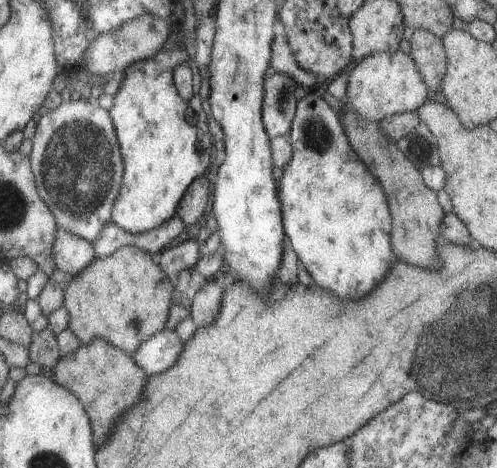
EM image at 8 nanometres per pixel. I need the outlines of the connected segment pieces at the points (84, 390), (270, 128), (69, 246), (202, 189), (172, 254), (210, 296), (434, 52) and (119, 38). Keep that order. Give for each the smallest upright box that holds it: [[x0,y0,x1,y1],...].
[[52,338,146,446],[262,71,300,136],[52,228,97,279],[176,175,210,226],[159,239,209,287],[189,280,224,327],[411,28,448,95],[80,15,172,76]]

